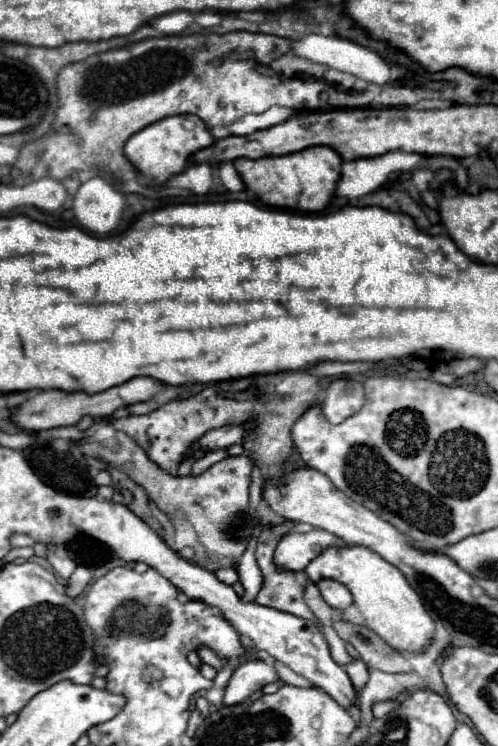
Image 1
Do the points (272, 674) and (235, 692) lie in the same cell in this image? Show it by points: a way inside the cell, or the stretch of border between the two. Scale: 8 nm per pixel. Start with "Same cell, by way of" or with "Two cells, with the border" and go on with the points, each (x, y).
Same cell, by way of (252, 675)

